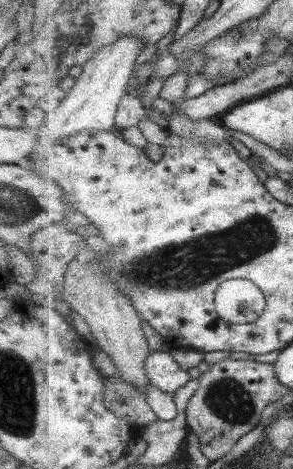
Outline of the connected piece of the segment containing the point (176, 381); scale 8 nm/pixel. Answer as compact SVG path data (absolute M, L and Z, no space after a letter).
M155 350L149 356L148 372L152 383L165 393L176 393L191 381L191 371L181 368L170 350Z

